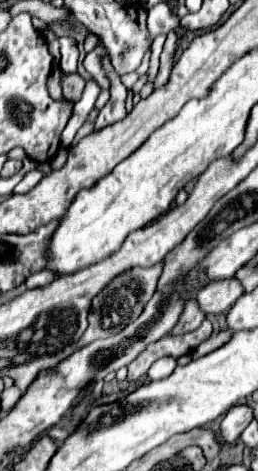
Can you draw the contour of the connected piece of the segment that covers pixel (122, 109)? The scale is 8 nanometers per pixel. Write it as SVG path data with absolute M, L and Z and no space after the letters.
M104 52L102 56L102 68L106 72L106 76L110 78L110 100L106 102L106 106L100 110L98 118L96 118L96 130L122 120L122 116L126 116L126 86L122 84L118 72L114 72L112 62L108 58L108 52Z

